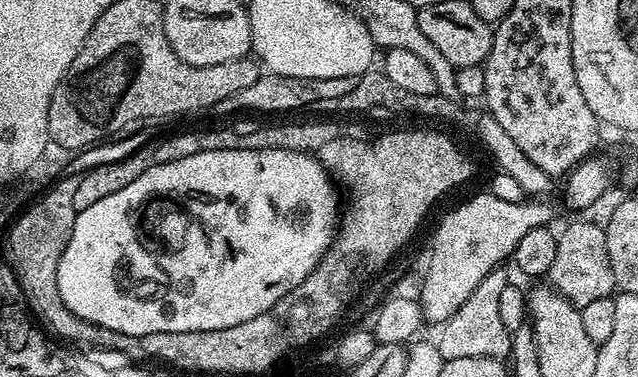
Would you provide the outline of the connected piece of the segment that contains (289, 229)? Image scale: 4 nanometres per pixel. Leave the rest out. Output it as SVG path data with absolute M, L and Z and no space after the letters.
M297 149L201 151L197 155L185 155L185 159L149 167L149 171L137 175L129 187L121 187L121 191L114 191L77 213L68 246L57 263L57 288L61 299L81 320L117 331L121 336L145 336L161 331L217 331L221 327L249 323L249 319L268 313L287 292L303 282L319 266L319 260L336 240L335 224L339 221L339 213L341 217L341 205L339 209L339 197L331 184L333 178L318 156Z

